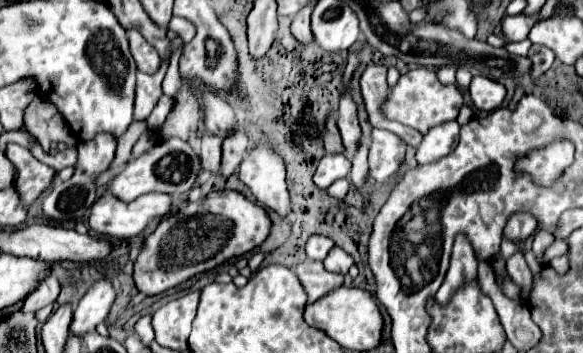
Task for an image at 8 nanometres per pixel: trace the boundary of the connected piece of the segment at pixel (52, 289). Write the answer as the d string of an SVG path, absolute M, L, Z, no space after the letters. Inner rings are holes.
M51 274L49 278L45 278L45 280L39 284L39 288L37 288L35 292L31 292L31 294L25 298L25 302L23 302L23 306L21 306L19 310L21 310L21 312L37 312L39 308L43 308L43 306L47 306L47 304L53 304L55 298L59 296L59 290L61 290L59 280L57 280L55 274Z

